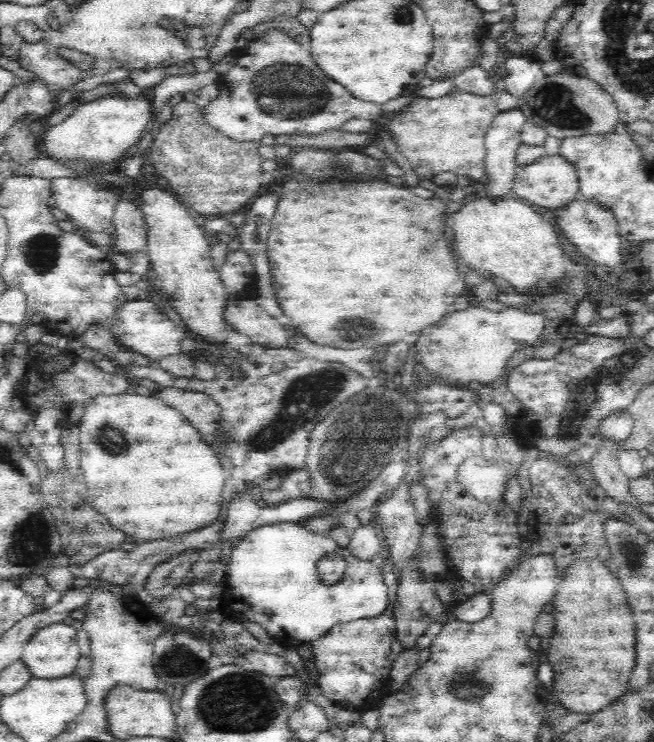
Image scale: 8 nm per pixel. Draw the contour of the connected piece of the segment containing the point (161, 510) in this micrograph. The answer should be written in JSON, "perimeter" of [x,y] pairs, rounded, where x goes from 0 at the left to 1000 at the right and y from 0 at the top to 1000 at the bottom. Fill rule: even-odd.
{"perimeter":[[[194,528],[148,530],[147,534],[136,535],[128,542],[128,557],[118,574],[121,577],[121,598],[125,604],[122,612],[125,633],[122,636],[128,636],[127,651],[135,658],[133,675],[141,685],[147,686],[147,690],[157,693],[176,713],[193,717],[200,728],[199,733],[245,728],[245,725],[266,725],[272,720],[284,720],[284,717],[294,717],[300,712],[312,712],[312,706],[327,704],[330,695],[336,693],[336,668],[339,668],[339,658],[343,658],[339,625],[333,623],[333,617],[321,606],[321,601],[315,601],[309,596],[306,584],[278,561],[280,558],[275,558],[266,549],[260,549],[242,535],[235,532],[216,534],[206,528],[202,531]]]}

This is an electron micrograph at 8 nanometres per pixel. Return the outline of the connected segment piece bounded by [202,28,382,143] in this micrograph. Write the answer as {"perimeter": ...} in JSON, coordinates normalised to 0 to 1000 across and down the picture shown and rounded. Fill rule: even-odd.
{"perimeter":[[[414,38],[375,63],[362,85],[333,108],[335,128],[309,144],[312,163],[324,173],[364,191],[398,193],[405,181],[419,183],[463,181],[480,183],[502,175],[520,174],[535,159],[572,163],[584,156],[581,142],[535,129],[531,119],[508,111],[502,101],[483,89],[474,67],[465,65],[434,40]]]}

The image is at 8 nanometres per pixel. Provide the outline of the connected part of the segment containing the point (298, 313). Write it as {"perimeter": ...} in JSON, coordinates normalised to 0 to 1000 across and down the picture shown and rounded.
{"perimeter":[[[590,239],[569,243],[569,245],[505,245],[505,248],[486,248],[479,243],[456,245],[442,240],[428,256],[428,268],[424,271],[422,288],[416,294],[410,318],[408,346],[419,356],[419,364],[414,367],[419,375],[417,391],[425,396],[427,414],[434,418],[433,423],[440,426],[446,439],[486,466],[528,469],[529,472],[557,468],[575,472],[575,466],[584,468],[612,461],[624,450],[636,450],[636,447],[667,437],[670,431],[676,431],[676,426],[685,423],[688,411],[694,410],[700,402],[706,403],[716,399],[713,381],[706,369],[700,367],[699,354],[696,354],[688,332],[685,332],[685,323],[679,318],[682,275],[685,272],[665,265],[653,270],[639,267],[639,264],[627,261],[621,253],[599,251],[599,245],[613,248],[613,245]]]}

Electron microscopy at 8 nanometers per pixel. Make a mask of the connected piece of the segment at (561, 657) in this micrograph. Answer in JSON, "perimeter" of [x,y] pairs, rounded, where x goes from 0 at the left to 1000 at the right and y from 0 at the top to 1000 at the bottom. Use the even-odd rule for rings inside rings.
{"perimeter":[[[911,753],[876,755],[864,767],[852,799],[841,813],[847,817],[850,844],[838,873],[838,889],[847,900],[847,935],[850,943],[873,962],[902,965],[924,957],[960,930],[960,916],[972,895],[972,854],[969,833],[937,765]]]}

